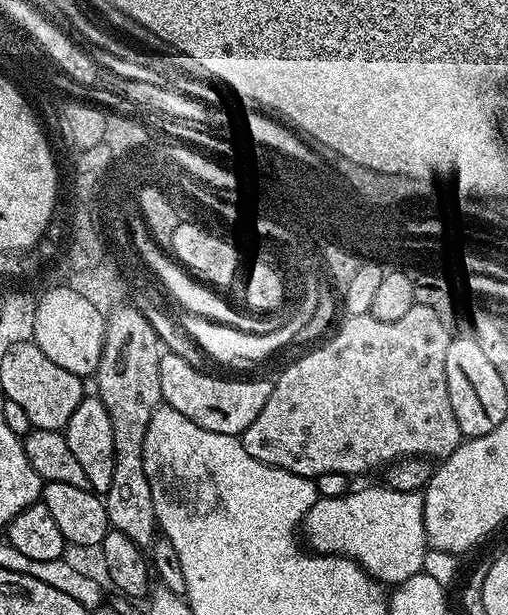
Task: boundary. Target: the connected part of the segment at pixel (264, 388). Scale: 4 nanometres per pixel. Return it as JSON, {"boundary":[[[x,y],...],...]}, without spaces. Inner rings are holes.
{"boundary":[[[169,353],[160,357],[160,389],[162,403],[176,409],[176,413],[184,413],[188,421],[192,421],[200,429],[208,429],[212,433],[241,436],[243,431],[256,421],[260,409],[274,388],[273,382],[266,379],[221,379],[210,371],[197,371],[188,361]]]}

